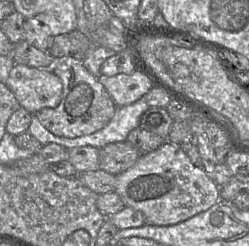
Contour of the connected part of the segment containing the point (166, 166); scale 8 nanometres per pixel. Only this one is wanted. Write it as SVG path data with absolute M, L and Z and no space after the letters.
M166 140L159 148L142 154L137 162L116 175L114 191L125 206L140 211L146 224L174 225L204 212L220 200L220 187L204 171L195 166L185 150Z

